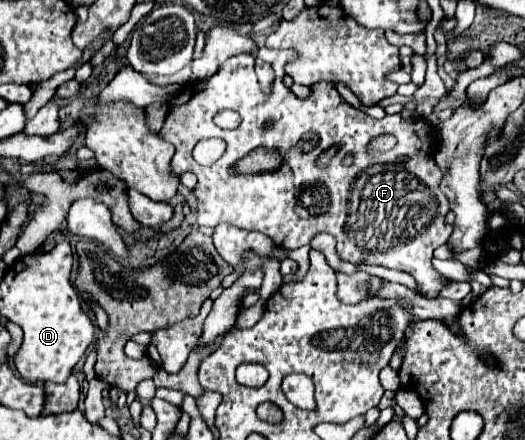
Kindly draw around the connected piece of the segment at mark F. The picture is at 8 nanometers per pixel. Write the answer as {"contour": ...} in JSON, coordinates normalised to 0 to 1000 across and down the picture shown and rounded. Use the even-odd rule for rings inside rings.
{"contour":[[[495,98],[488,130],[476,120],[438,130],[400,180],[377,184],[370,198],[358,193],[324,234],[324,261],[305,307],[335,334],[324,375],[328,393],[347,398],[350,389],[366,389],[377,402],[370,425],[370,443],[381,457],[370,475],[377,511],[446,507],[461,520],[499,525],[541,566],[568,566],[587,557],[602,530],[629,525],[640,534],[644,580],[655,593],[770,616],[792,634],[796,670],[815,680],[834,675],[857,634],[827,611],[823,570],[850,552],[865,525],[846,502],[857,480],[857,457],[838,434],[846,389],[823,361],[834,334],[834,293],[808,270],[770,270],[762,257],[709,270],[659,234],[627,186],[596,191],[590,216],[571,225],[537,189],[541,152],[556,130],[556,116],[526,116]],[[488,139],[522,152],[514,211],[495,202],[484,166]],[[430,243],[461,261],[461,284],[442,298],[415,293],[404,275],[408,257]],[[510,266],[526,270],[526,284],[514,293],[503,289]],[[720,307],[750,307],[754,330],[739,348],[701,352],[701,325]],[[385,311],[423,311],[430,320],[427,357],[404,380],[385,380],[366,361],[366,339]],[[632,330],[648,330],[648,339],[625,384],[613,389],[602,380],[602,361]],[[488,334],[533,339],[541,375],[526,389],[488,398],[442,389],[446,370]],[[781,339],[789,343],[781,348]],[[667,348],[678,348],[682,366],[670,380],[655,380],[651,361]],[[590,493],[606,498],[606,507],[594,516],[571,511],[583,498],[590,507]]]}

